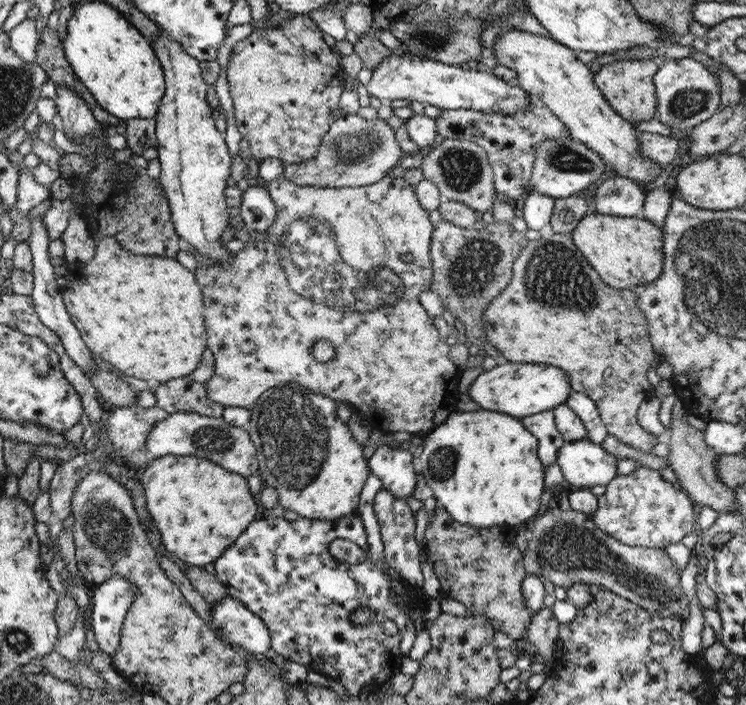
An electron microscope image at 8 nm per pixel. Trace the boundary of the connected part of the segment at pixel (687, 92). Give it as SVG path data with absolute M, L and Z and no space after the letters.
M691 57L667 60L653 75L653 85L657 100L655 119L671 127L671 132L683 136L700 122L707 120L720 106L719 80L706 66Z

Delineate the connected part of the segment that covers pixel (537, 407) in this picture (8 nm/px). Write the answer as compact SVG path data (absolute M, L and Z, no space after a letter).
M505 362L479 373L470 384L468 395L481 409L499 411L520 419L563 404L572 391L569 382L567 373L555 365Z

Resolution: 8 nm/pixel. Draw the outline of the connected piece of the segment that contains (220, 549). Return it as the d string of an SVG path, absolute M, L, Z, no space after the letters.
M165 455L143 466L143 490L147 510L157 524L161 542L165 550L174 554L189 567L203 568L214 562L243 533L243 530L255 519L257 506L245 486L246 478L221 468L218 464L193 455Z

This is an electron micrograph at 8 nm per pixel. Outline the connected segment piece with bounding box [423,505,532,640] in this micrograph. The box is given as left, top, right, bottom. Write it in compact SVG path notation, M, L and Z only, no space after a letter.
M436 505L423 539L423 552L440 583L440 597L461 602L469 614L487 618L493 630L512 640L525 638L532 618L520 590L526 575L515 544L516 531L511 525L479 530L458 524Z

